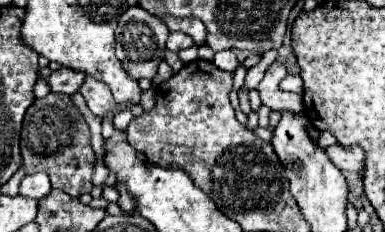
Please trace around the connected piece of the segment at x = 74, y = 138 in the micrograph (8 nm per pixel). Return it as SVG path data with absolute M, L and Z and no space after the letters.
M51 92L29 106L21 128L21 154L27 174L45 172L51 178L53 188L63 190L75 198L87 194L93 186L91 176L95 154L91 150L89 126L69 96Z

